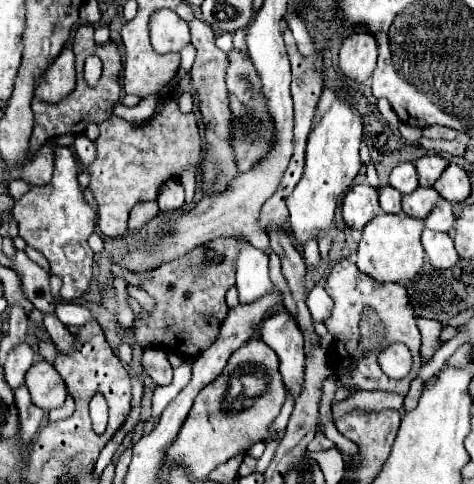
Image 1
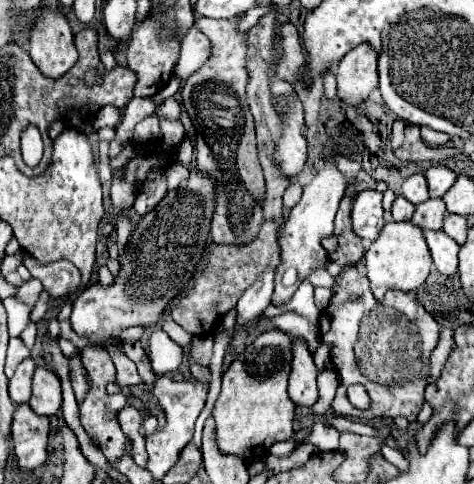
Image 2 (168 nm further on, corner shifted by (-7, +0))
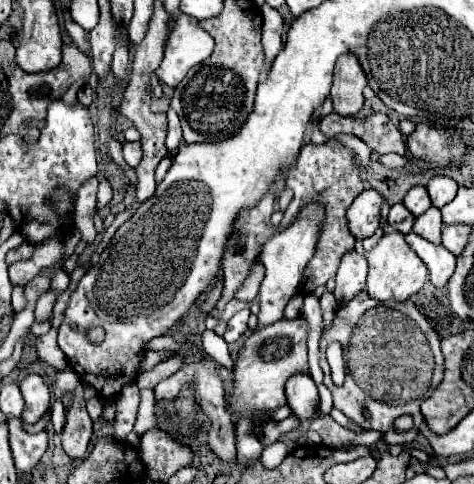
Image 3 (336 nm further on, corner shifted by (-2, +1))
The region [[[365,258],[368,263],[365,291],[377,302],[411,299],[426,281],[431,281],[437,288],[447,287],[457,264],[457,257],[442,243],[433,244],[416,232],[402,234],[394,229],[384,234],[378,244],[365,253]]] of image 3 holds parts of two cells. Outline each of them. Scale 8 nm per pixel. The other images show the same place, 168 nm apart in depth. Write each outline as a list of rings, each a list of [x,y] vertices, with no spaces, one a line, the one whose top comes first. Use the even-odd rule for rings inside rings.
[[[392,229],[378,240],[378,244],[365,253],[368,263],[368,272],[365,291],[377,302],[387,300],[404,301],[411,299],[429,281],[426,264],[422,263],[414,249],[405,240],[405,234]]]
[[[413,231],[405,234],[405,240],[421,258],[422,263],[426,264],[429,281],[437,288],[447,287],[447,282],[455,272],[457,257],[442,246],[442,243],[433,244]]]

